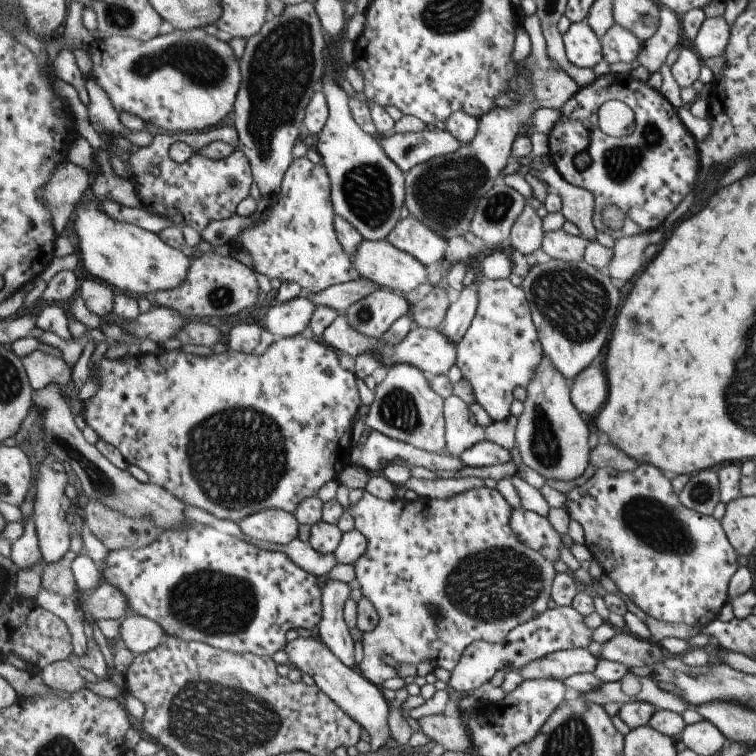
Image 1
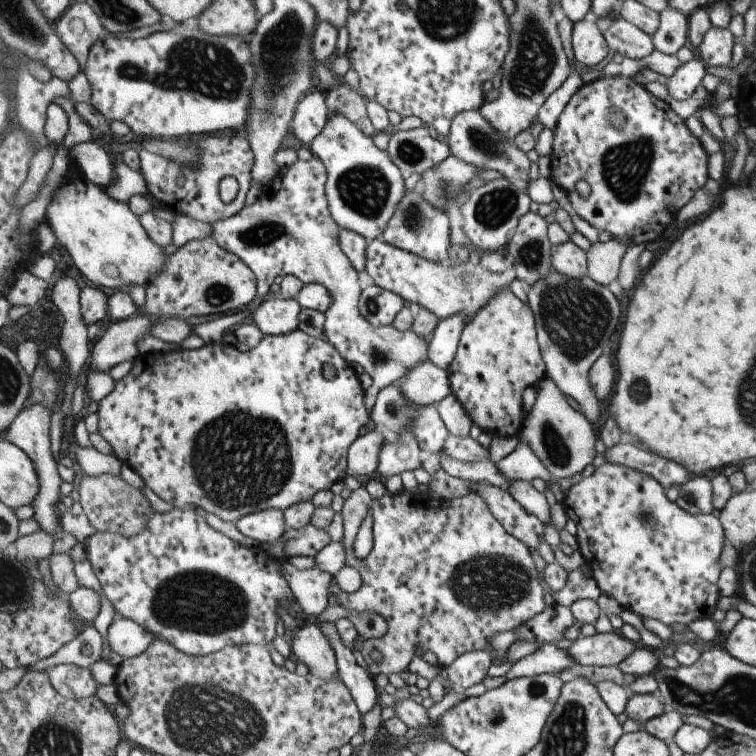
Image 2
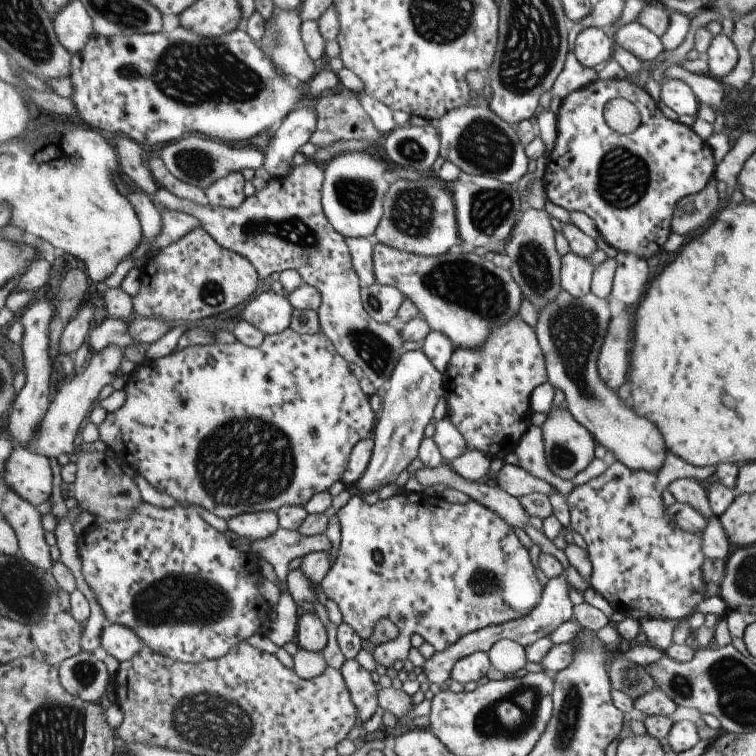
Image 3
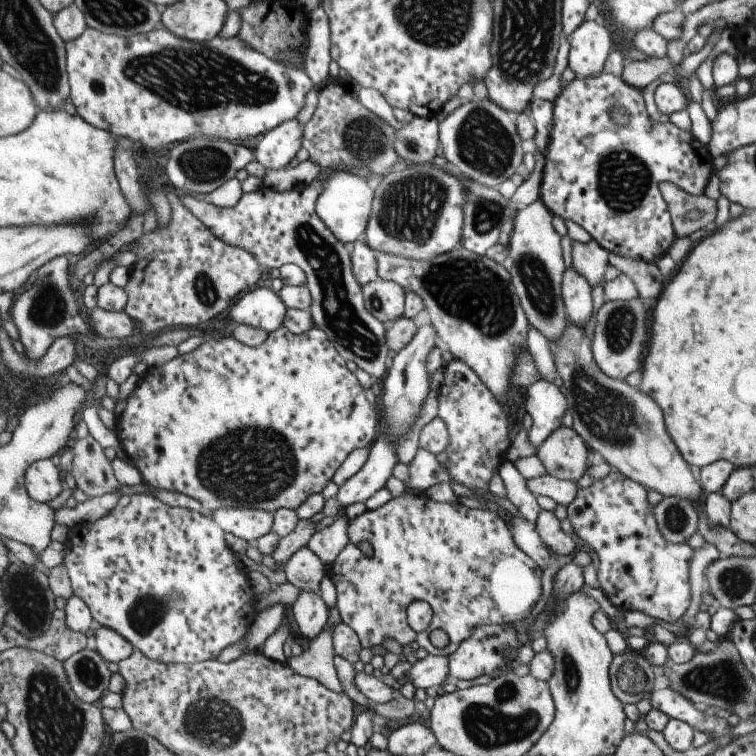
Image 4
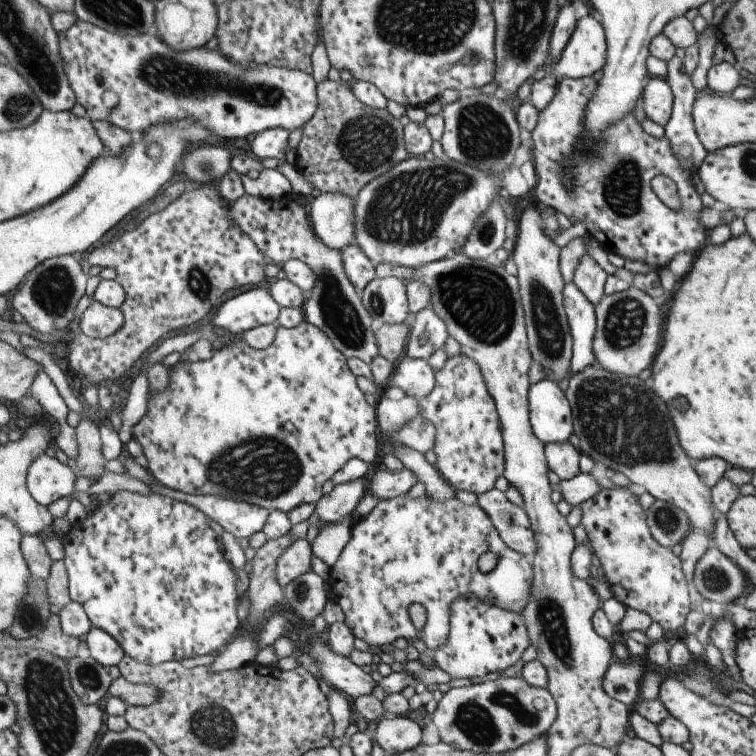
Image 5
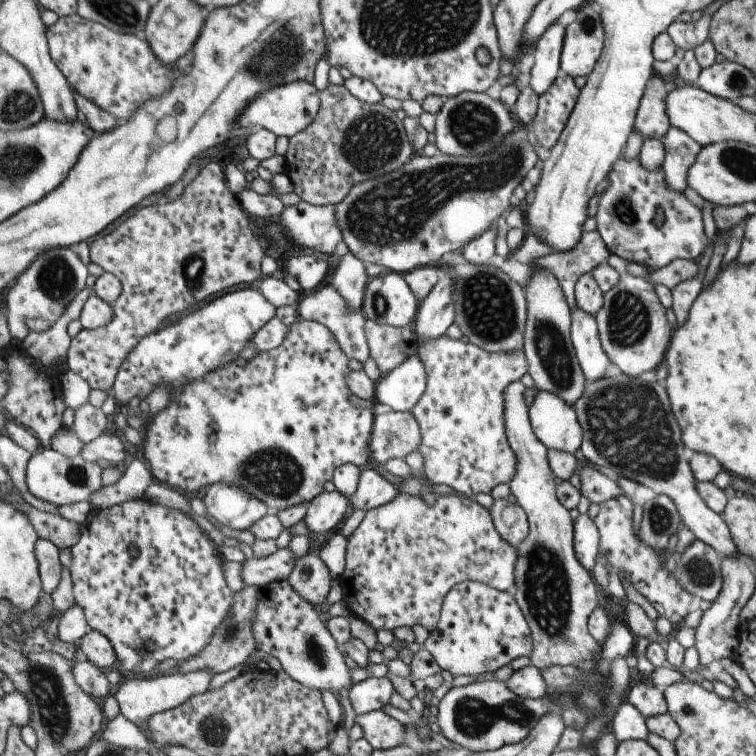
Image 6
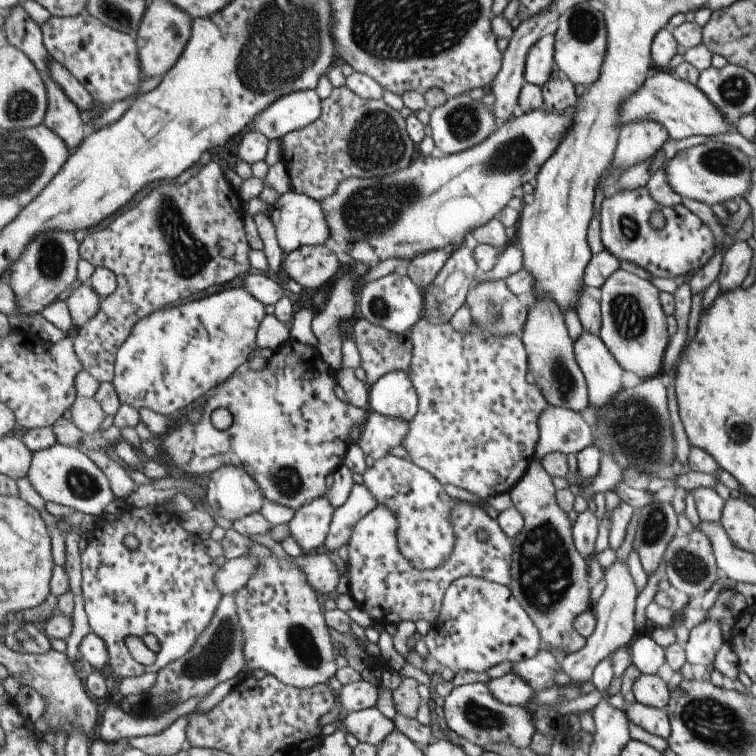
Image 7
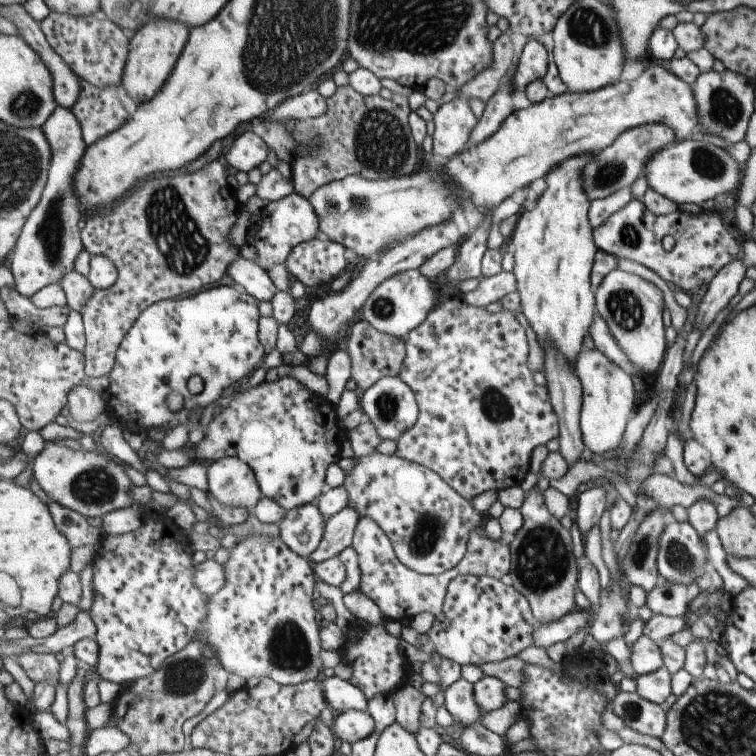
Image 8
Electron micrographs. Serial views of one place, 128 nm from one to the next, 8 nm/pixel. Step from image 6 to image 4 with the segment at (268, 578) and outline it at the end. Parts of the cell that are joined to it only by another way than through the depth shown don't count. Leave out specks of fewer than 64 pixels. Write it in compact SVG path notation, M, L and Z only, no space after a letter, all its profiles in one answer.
M307 546L301 548L291 560L286 562L285 577L287 582L297 587L299 590L307 592L319 592L319 584L325 578L326 563L321 557Z

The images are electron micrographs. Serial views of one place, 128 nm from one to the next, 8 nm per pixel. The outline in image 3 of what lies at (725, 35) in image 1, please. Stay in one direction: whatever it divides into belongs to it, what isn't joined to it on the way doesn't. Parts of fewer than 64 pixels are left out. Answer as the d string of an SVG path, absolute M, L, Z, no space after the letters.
M723 32L713 36L705 55L708 74L714 79L729 74L738 60L738 52L729 37Z

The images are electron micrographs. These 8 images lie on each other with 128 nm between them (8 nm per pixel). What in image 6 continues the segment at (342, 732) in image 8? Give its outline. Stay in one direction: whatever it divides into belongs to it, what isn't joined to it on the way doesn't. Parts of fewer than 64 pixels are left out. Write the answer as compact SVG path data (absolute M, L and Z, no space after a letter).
M383 709L359 715L355 720L374 750L390 750L400 746L405 740L405 726Z

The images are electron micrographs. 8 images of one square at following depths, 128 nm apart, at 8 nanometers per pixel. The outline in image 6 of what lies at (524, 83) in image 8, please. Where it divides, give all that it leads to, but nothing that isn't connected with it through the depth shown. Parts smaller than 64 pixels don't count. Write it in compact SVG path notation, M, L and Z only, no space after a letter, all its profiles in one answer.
M553 24L537 42L537 46L532 52L534 65L530 70L529 85L540 96L561 76L561 60L565 36L566 27L561 26L561 24Z

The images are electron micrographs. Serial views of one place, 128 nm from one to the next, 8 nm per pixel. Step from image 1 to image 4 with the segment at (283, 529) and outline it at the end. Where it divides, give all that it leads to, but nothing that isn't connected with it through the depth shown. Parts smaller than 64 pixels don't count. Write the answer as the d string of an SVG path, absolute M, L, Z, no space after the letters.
M221 508L212 517L225 532L254 544L273 530L274 513L265 509Z

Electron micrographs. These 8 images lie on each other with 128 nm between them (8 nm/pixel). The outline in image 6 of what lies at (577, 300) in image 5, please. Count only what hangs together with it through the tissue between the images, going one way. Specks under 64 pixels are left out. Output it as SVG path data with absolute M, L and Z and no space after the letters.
M577 306L572 312L572 340L585 380L603 379L611 362L601 349L594 317L578 310Z

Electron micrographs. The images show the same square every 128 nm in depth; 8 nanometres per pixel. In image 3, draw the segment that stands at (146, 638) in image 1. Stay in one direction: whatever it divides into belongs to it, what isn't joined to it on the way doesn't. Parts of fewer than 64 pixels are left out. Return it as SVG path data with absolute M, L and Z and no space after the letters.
M117 623L105 627L101 642L104 650L119 663L135 658L145 645L133 628Z

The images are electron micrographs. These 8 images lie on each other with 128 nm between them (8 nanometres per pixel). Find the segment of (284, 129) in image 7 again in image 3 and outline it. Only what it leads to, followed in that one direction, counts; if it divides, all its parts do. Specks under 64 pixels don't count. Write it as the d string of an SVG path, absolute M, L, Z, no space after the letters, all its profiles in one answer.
M179 24L172 31L161 30L157 33L137 33L133 36L116 35L106 37L103 35L94 34L93 38L87 42L87 46L79 52L79 54L72 54L73 60L71 61L71 74L70 80L74 89L72 100L79 110L79 117L91 128L99 128L113 134L125 136L136 140L139 144L145 146L161 146L167 145L167 142L179 141L182 136L187 137L188 134L193 132L200 132L202 136L217 136L219 140L224 140L230 144L246 144L246 141L251 140L257 134L269 130L271 126L275 126L279 120L284 120L293 110L301 105L303 98L303 90L299 88L304 85L292 81L292 79L285 78L283 74L279 74L273 66L273 61L265 54L261 44L244 30L239 28L235 32L224 34L220 37L205 38L199 36L195 31L189 29L183 24Z

